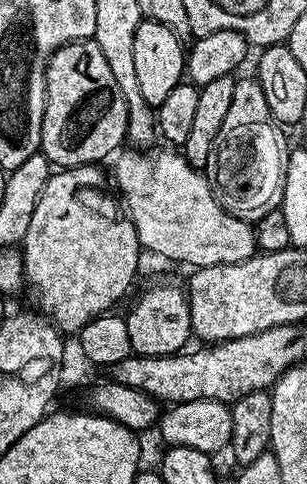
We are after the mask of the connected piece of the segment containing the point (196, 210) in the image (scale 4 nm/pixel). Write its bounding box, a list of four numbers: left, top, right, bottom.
[114,149,256,269]

